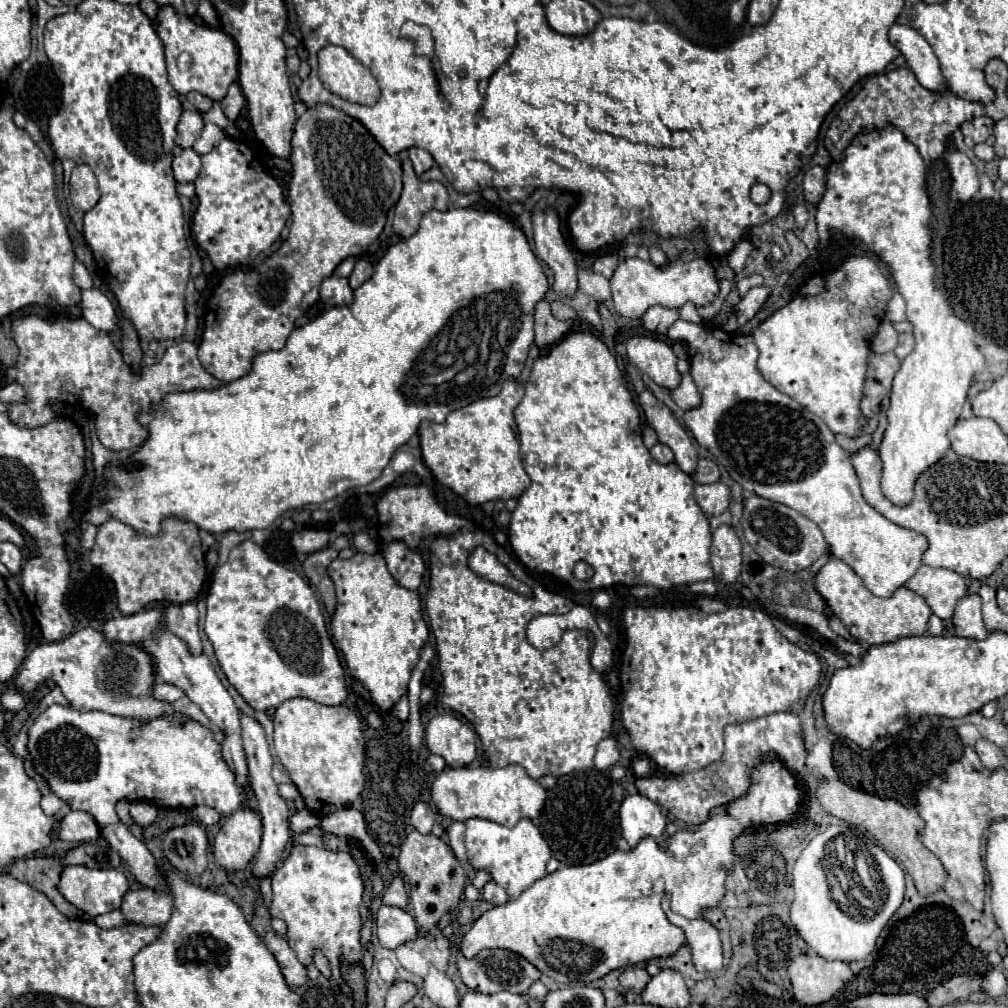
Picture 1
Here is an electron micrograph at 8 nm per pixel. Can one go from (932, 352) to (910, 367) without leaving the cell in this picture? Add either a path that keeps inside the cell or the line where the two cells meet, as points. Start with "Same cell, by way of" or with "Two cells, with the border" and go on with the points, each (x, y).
Same cell, by way of (916, 373)

